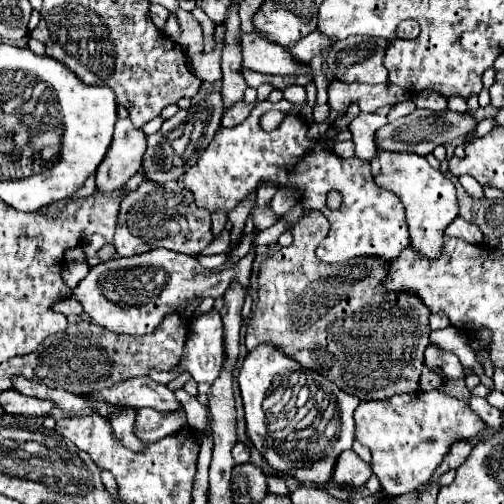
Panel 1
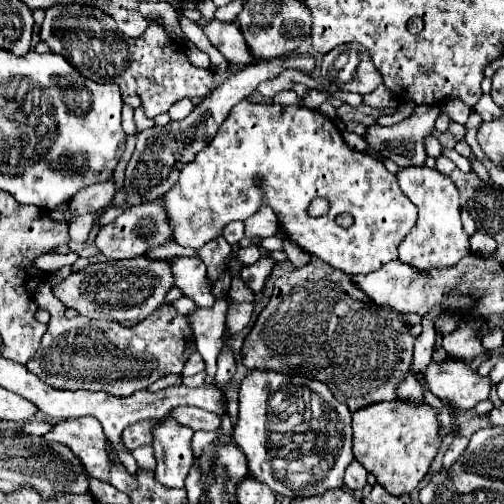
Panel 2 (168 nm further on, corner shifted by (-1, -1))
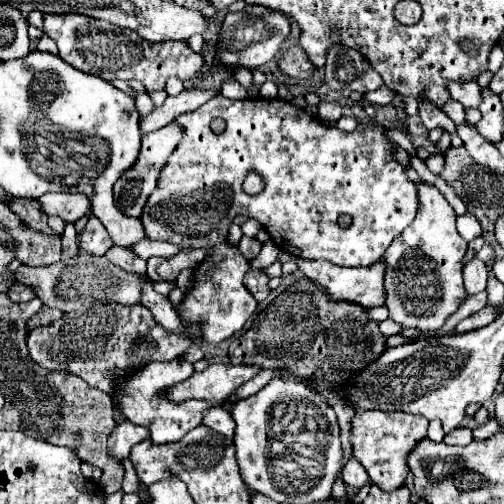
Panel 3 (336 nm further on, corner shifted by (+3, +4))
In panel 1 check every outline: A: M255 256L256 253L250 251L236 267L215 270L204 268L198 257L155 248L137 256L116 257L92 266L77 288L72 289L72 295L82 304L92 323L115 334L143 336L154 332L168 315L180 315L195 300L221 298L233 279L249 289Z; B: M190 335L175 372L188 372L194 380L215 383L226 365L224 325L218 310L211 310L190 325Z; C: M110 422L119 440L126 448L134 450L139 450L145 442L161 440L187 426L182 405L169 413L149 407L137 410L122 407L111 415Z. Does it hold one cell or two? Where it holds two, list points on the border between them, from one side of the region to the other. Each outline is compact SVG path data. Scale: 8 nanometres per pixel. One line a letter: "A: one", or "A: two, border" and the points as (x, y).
A: one
B: one
C: two, border (137, 410), (133, 432), (144, 442)

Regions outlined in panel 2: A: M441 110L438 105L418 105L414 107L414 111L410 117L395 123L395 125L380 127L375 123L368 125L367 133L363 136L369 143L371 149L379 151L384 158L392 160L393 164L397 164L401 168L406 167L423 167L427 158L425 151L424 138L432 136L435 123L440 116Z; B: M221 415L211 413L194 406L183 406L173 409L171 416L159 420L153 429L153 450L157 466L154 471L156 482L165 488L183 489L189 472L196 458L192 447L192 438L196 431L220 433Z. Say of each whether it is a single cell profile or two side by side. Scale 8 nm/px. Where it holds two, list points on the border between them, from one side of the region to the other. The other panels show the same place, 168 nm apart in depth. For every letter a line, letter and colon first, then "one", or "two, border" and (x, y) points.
A: one
B: two, border (171, 416), (185, 426), (189, 426), (194, 432)

